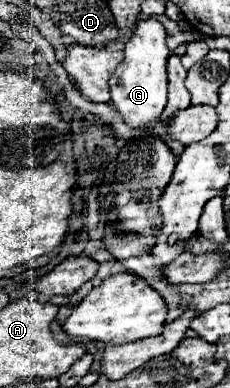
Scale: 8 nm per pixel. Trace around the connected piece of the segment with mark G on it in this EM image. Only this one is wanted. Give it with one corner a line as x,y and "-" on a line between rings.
154,17
140,19
132,37
124,47
124,61
118,65
114,75
110,77
110,93
112,103
122,115
124,123
130,127
142,127
146,123
158,121
168,95
168,79
166,79
166,63
170,57
170,49
166,45
166,29

